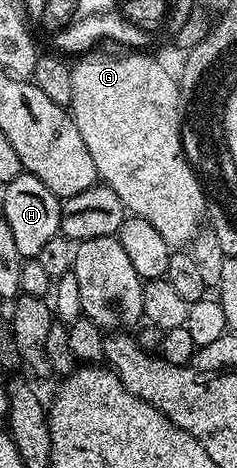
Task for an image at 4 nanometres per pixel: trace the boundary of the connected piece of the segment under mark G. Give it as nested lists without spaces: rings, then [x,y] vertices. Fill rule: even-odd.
[[[119,47],[115,49],[116,53],[110,53],[103,48],[88,50],[76,60],[79,61],[76,65],[70,66],[72,97],[69,112],[77,123],[77,131],[81,131],[81,139],[85,139],[85,147],[89,147],[98,180],[117,191],[117,199],[121,199],[128,214],[153,223],[165,243],[172,247],[190,246],[201,232],[199,224],[209,201],[199,201],[199,189],[195,189],[199,177],[183,155],[181,97],[168,81],[161,61],[154,56],[151,58],[145,53],[147,51]]]

